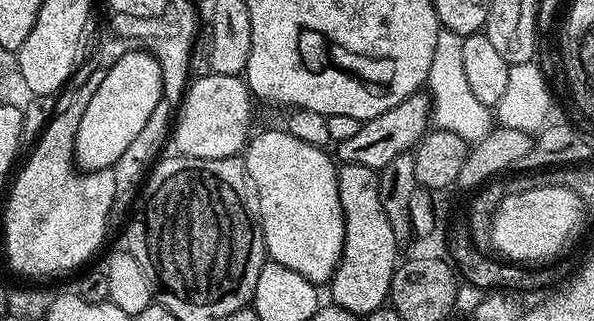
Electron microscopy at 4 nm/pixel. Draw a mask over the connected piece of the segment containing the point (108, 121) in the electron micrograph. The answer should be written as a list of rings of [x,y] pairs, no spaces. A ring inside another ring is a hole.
[[[142,48],[134,49],[128,49],[116,63],[106,67],[101,86],[94,93],[93,100],[86,105],[85,114],[81,116],[75,140],[75,164],[80,171],[93,171],[114,166],[118,157],[125,152],[125,148],[129,147],[148,123],[149,116],[152,115],[158,102],[163,100],[163,77],[157,60]]]

